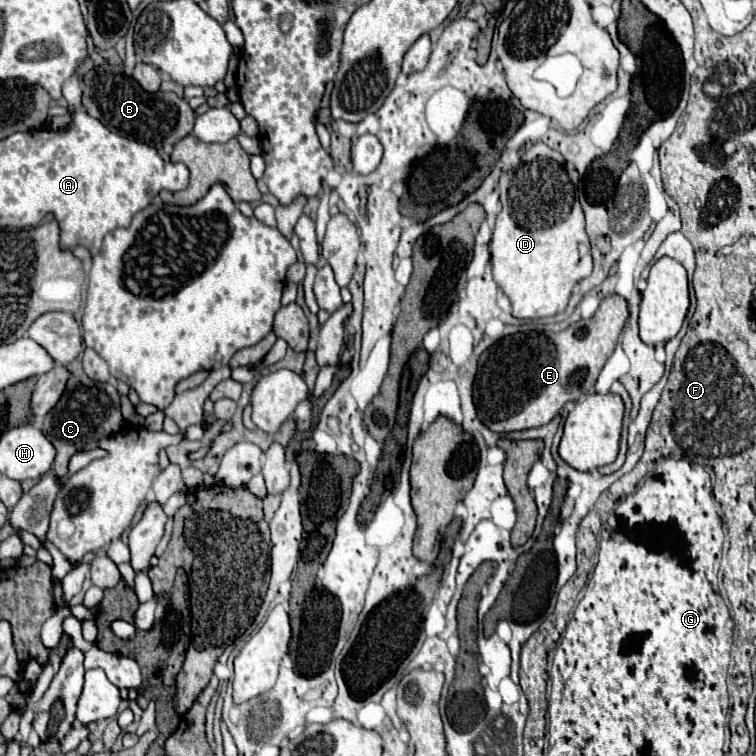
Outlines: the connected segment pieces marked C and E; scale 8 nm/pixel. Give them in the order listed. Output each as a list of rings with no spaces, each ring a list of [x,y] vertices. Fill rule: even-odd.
[[[74,367],[64,395],[56,403],[54,411],[46,415],[42,425],[42,433],[48,437],[48,441],[56,449],[54,473],[60,479],[64,479],[68,475],[70,457],[74,453],[90,451],[98,447],[100,439],[120,431],[120,423],[122,423],[122,413],[120,413],[120,395],[116,387],[112,387],[110,383],[96,383],[88,379],[88,375],[84,375],[80,367]]]
[[[610,295],[592,319],[582,319],[560,333],[528,331],[496,341],[478,361],[474,403],[480,421],[496,433],[522,431],[552,421],[568,401],[576,401],[594,387],[606,359],[618,345],[626,319],[626,299]]]

